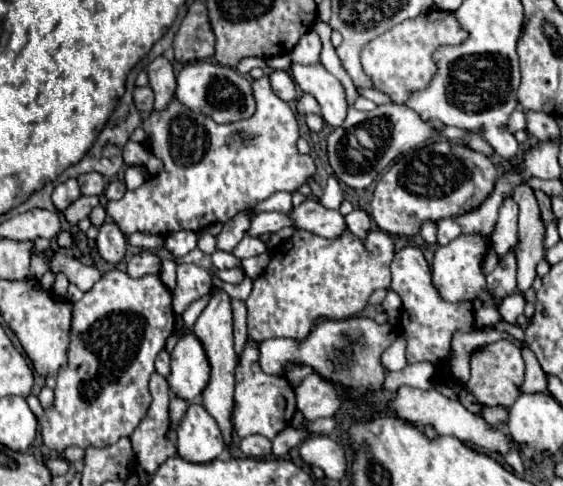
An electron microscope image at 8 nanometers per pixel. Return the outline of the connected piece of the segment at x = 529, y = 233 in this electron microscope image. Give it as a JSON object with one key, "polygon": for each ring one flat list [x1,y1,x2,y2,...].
{"polygon":[[529,184,515,188,513,200,519,204,519,246,517,246,517,288,527,292,535,280,535,266,543,260,545,224,541,220,535,194]]}

